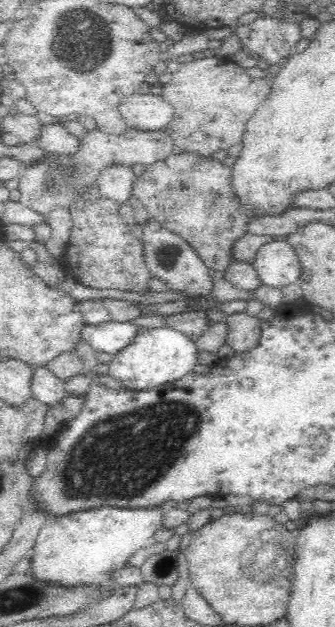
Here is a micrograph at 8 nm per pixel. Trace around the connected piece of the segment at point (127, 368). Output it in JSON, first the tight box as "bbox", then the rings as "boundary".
{"bbox":[106,325,200,392],"boundary":[[[169,325],[152,328],[135,339],[134,345],[106,358],[109,374],[128,389],[145,392],[159,385],[181,380],[192,371],[200,369],[198,343]]]}

